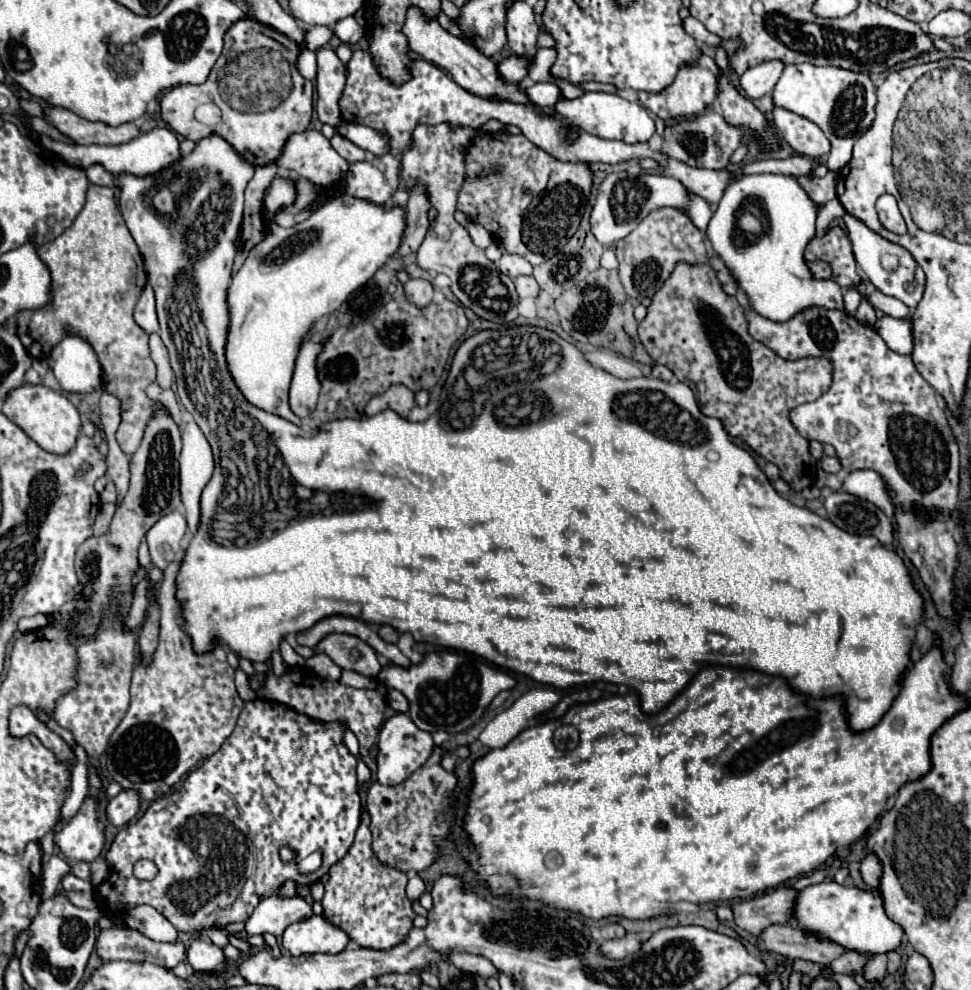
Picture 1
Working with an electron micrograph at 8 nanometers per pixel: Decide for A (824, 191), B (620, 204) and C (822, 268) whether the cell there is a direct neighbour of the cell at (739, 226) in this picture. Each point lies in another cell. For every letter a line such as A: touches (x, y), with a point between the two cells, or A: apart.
A: touches (806, 193)
B: touches (709, 219)
C: touches (813, 276)

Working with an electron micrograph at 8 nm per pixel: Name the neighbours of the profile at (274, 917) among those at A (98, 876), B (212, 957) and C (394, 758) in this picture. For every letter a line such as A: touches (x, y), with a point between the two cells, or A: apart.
A: apart
B: apart
C: apart

